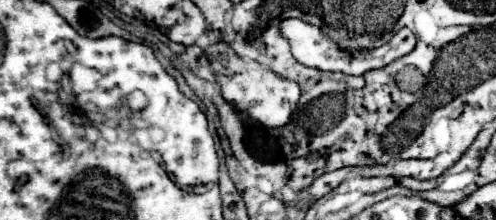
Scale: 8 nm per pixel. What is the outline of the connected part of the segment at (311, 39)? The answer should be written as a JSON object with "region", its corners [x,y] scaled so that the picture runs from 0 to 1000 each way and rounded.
{"region":[[[569,86],[565,95],[565,150],[569,150],[569,168],[581,177],[581,195],[589,214],[589,250],[597,259],[597,277],[605,277],[605,286],[613,286],[621,305],[649,314],[649,323],[690,323],[690,332],[702,332],[702,341],[726,341],[734,323],[774,305],[786,277],[827,241],[835,223],[835,205],[839,205],[839,168],[835,168],[835,150],[823,123],[810,123],[802,150],[794,150],[786,195],[778,195],[778,205],[770,205],[762,223],[718,232],[718,241],[702,241],[702,232],[685,223],[669,177],[661,177],[649,150],[649,132],[641,114],[617,105],[609,86]]]}

